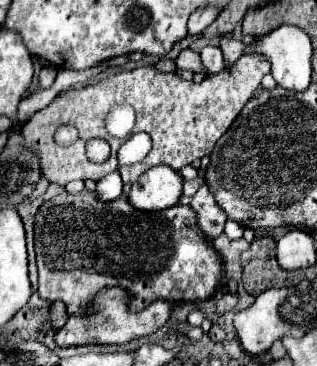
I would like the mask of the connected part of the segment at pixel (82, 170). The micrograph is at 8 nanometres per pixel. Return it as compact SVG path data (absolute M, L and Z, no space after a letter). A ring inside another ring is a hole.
M242 55L232 69L224 69L218 75L206 75L202 83L186 81L176 73L158 73L154 67L136 67L132 71L120 71L96 85L82 89L62 91L46 109L38 111L22 127L26 147L36 151L42 159L42 175L56 185L66 185L74 179L94 179L100 181L104 175L118 171L122 181L132 185L138 177L156 167L168 165L174 171L180 171L184 165L190 165L194 159L210 155L214 143L226 133L236 115L242 111L246 101L260 87L260 79L270 71L270 61L260 55ZM120 103L130 103L136 109L136 127L134 133L146 131L152 137L152 149L142 163L122 167L116 159L122 139L108 135L104 127L106 113ZM60 125L74 125L80 133L80 139L70 147L58 147L54 143L54 133ZM94 137L100 137L110 143L112 153L104 163L92 163L86 157L86 143Z

